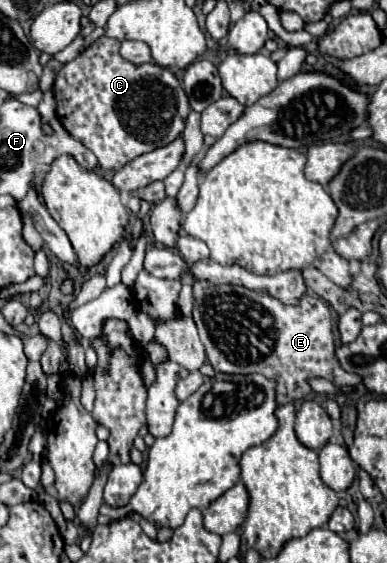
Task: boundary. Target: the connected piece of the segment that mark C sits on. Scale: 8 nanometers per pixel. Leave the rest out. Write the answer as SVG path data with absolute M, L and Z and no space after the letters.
M100 37L96 43L86 47L74 61L62 65L54 81L56 97L56 117L66 127L66 131L86 145L96 157L100 169L118 171L132 159L150 153L158 147L164 147L178 139L184 131L184 121L190 113L188 97L170 69L154 67L154 63L134 65L120 57L120 41L110 37Z

